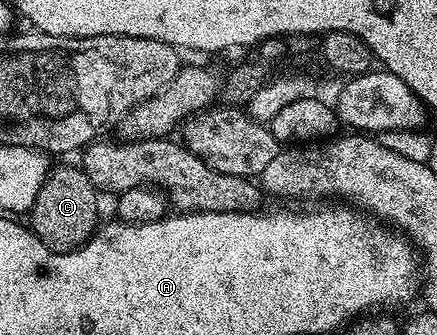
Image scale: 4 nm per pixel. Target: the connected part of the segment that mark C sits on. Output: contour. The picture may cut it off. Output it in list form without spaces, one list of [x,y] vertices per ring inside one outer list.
[[[54,165],[45,178],[43,188],[39,188],[39,196],[35,196],[33,209],[27,215],[28,225],[33,234],[49,250],[66,254],[78,250],[93,237],[99,225],[97,219],[97,197],[99,191],[91,184],[91,180],[80,165]]]

